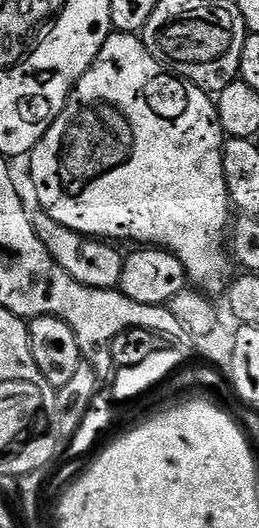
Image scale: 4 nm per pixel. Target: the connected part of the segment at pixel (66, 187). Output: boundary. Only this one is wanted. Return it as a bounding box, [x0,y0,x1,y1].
[27,31,231,291]

